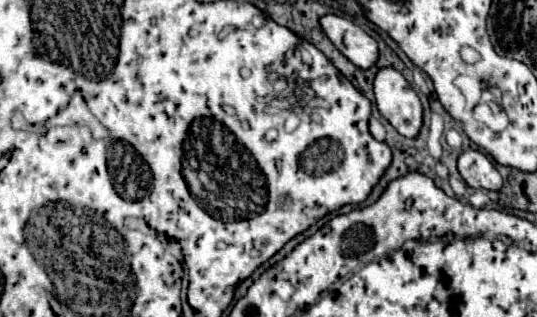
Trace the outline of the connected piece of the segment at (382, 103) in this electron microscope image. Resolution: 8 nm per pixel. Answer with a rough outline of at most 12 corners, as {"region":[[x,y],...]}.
{"region":[[382,68],[380,114],[406,138],[422,128],[422,104],[406,78]]}

